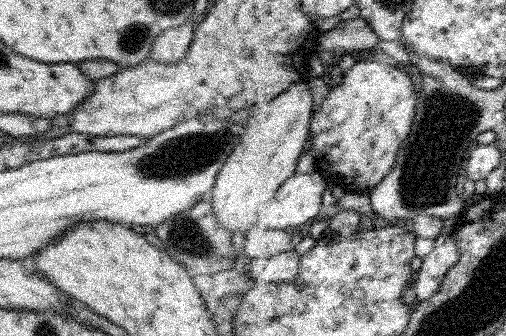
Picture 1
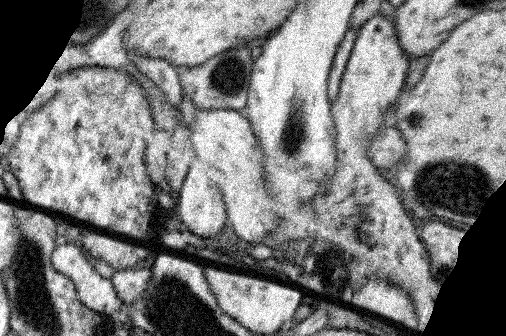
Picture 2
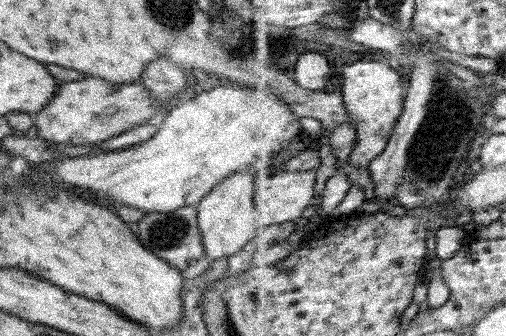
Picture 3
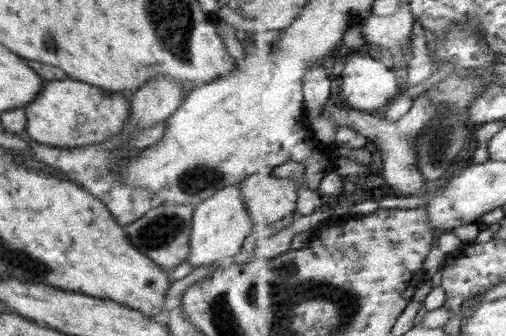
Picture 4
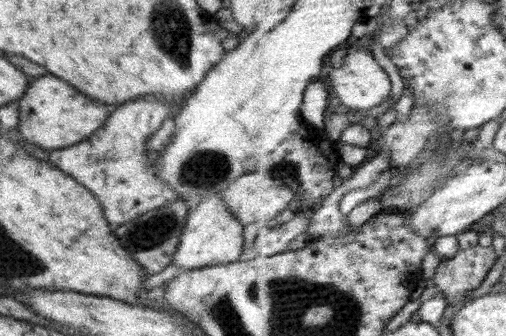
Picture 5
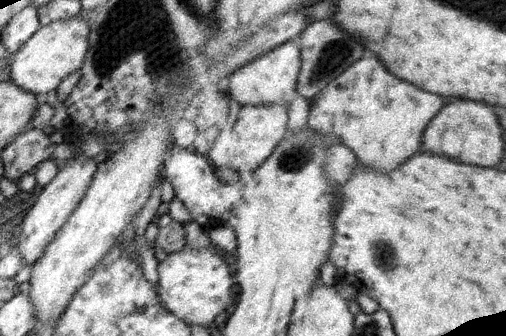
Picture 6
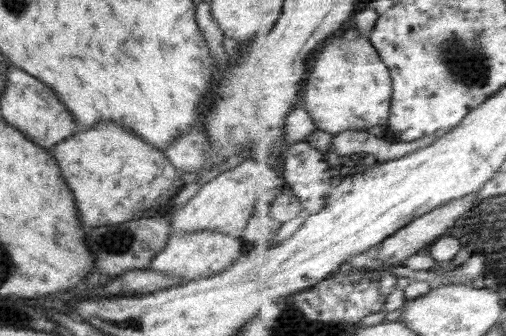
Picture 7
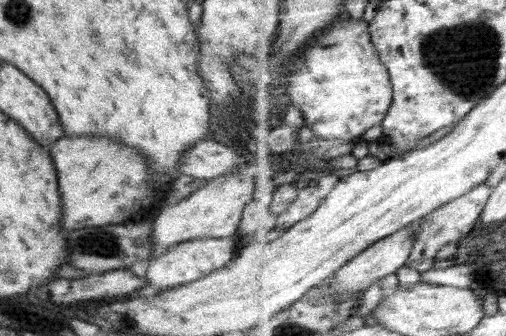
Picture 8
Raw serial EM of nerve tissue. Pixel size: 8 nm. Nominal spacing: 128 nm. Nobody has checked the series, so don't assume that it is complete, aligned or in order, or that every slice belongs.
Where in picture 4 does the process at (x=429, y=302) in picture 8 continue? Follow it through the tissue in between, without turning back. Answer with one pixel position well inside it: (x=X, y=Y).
(x=499, y=328)

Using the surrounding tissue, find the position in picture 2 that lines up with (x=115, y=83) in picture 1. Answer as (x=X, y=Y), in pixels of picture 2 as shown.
(x=391, y=92)

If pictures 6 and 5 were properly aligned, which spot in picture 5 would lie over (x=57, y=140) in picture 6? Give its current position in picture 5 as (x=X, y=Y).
(x=421, y=273)

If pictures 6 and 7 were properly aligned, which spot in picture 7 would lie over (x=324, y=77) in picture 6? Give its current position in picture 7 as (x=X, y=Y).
(x=151, y=222)

